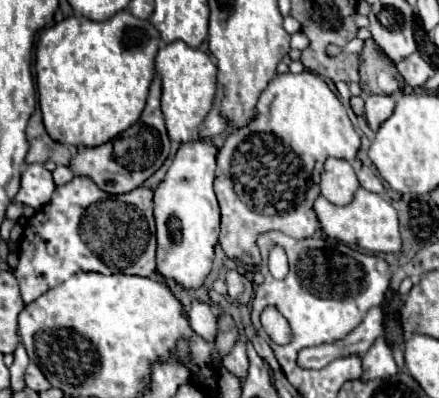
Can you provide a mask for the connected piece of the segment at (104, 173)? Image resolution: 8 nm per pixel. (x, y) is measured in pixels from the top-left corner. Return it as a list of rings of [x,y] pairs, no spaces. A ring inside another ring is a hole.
[[[156,75],[152,85],[150,85],[150,95],[146,109],[138,123],[134,123],[130,129],[120,133],[116,139],[100,145],[100,147],[82,147],[78,157],[72,159],[70,169],[74,175],[86,175],[90,177],[102,191],[110,195],[120,195],[128,193],[136,187],[140,187],[168,157],[170,151],[170,139],[166,135],[164,127],[164,115],[160,111],[160,95],[162,95],[162,83],[160,77]]]

